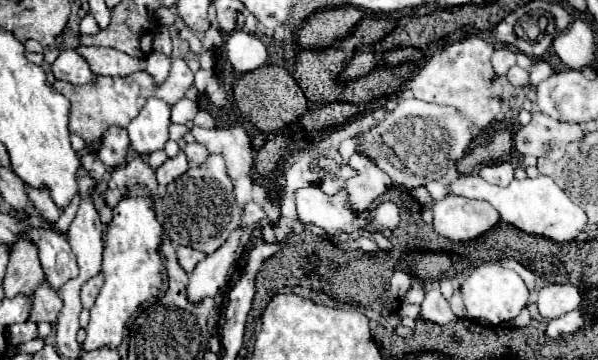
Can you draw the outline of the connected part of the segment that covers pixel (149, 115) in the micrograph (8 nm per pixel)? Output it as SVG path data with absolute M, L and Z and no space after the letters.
M151 98L139 112L137 118L129 124L131 148L139 156L149 156L157 150L163 150L169 140L169 114L171 106L159 98Z

